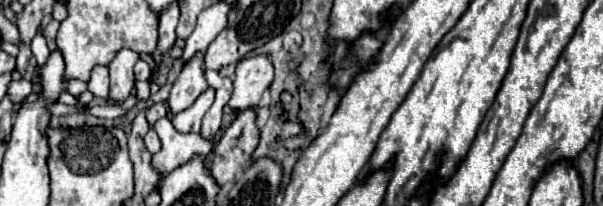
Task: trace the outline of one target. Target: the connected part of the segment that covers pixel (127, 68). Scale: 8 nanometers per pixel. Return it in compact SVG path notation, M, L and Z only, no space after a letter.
M123 49L115 55L115 59L107 65L109 67L109 97L107 103L119 103L131 95L135 77L133 77L133 65L137 63L139 55L131 49Z

